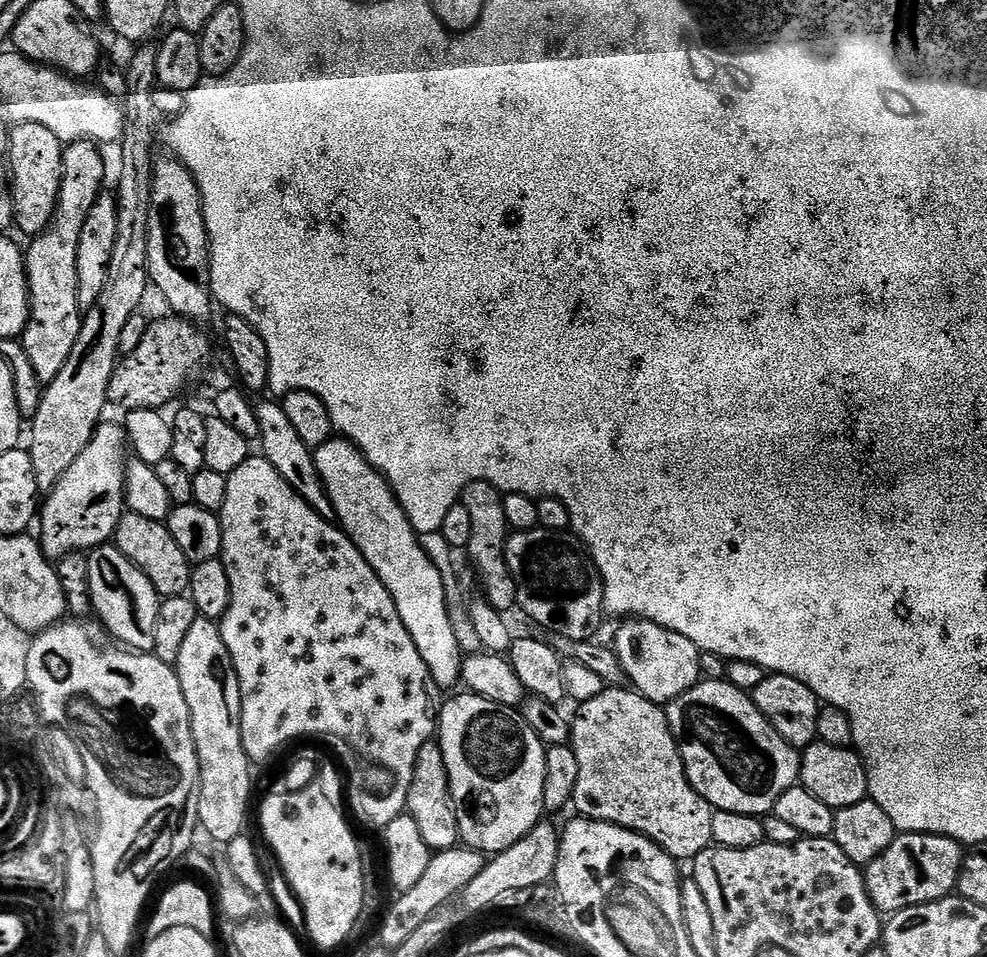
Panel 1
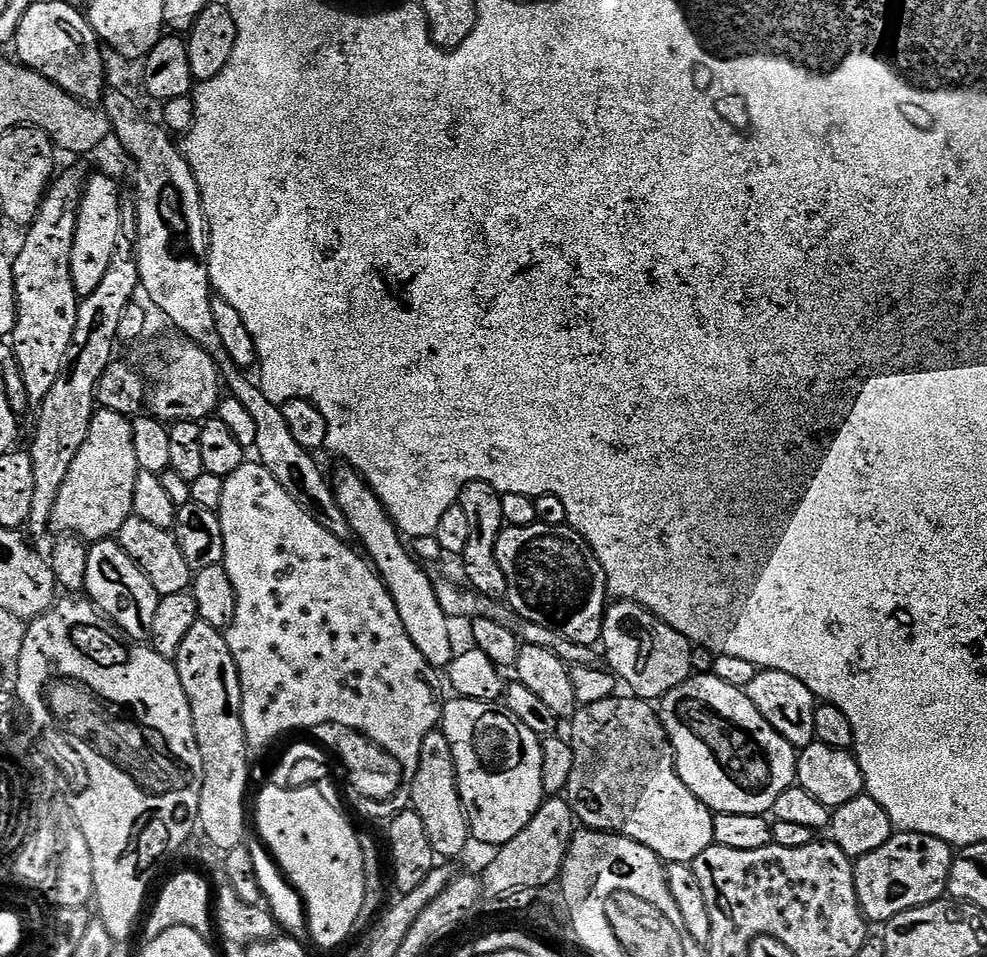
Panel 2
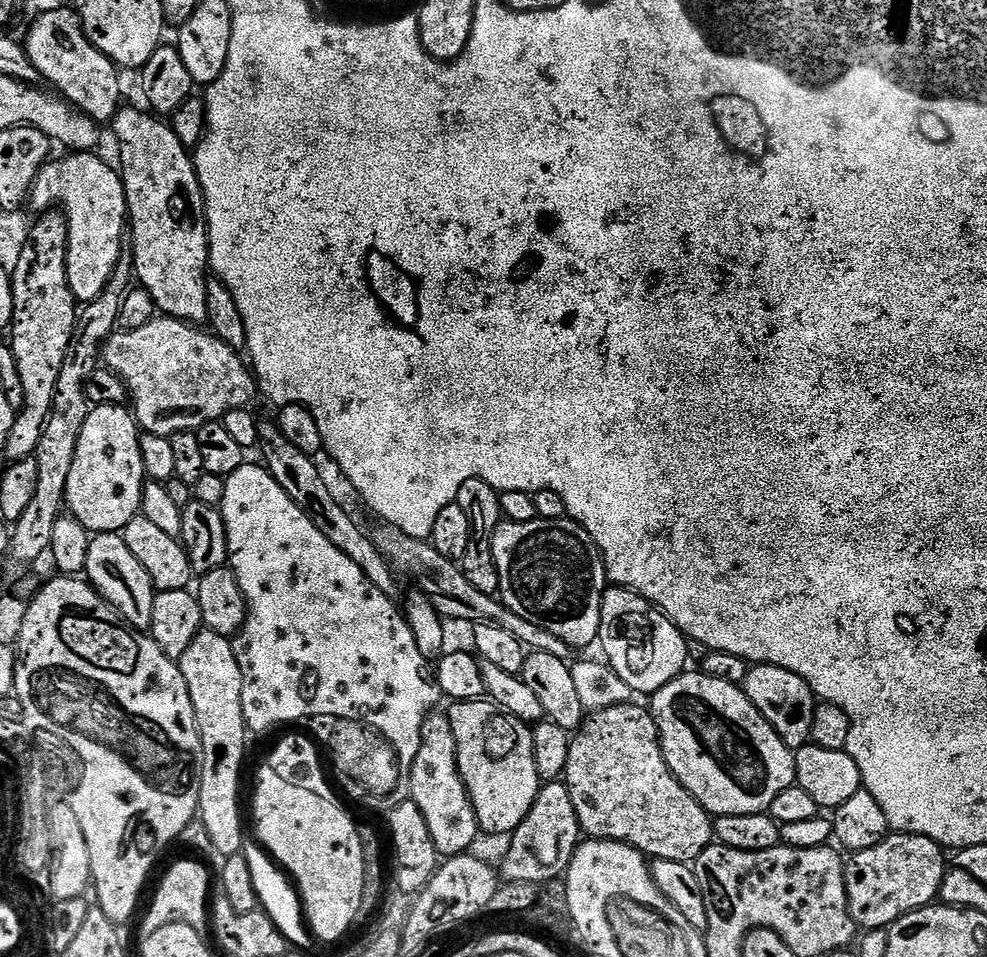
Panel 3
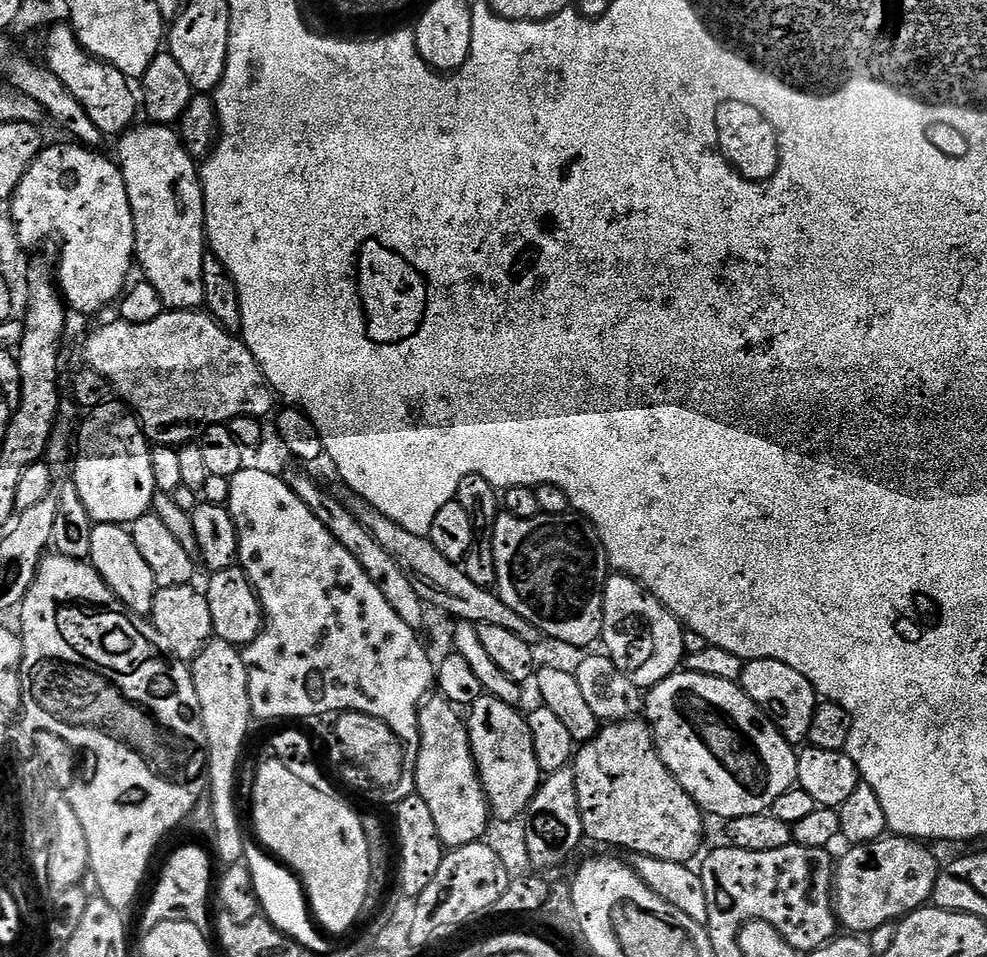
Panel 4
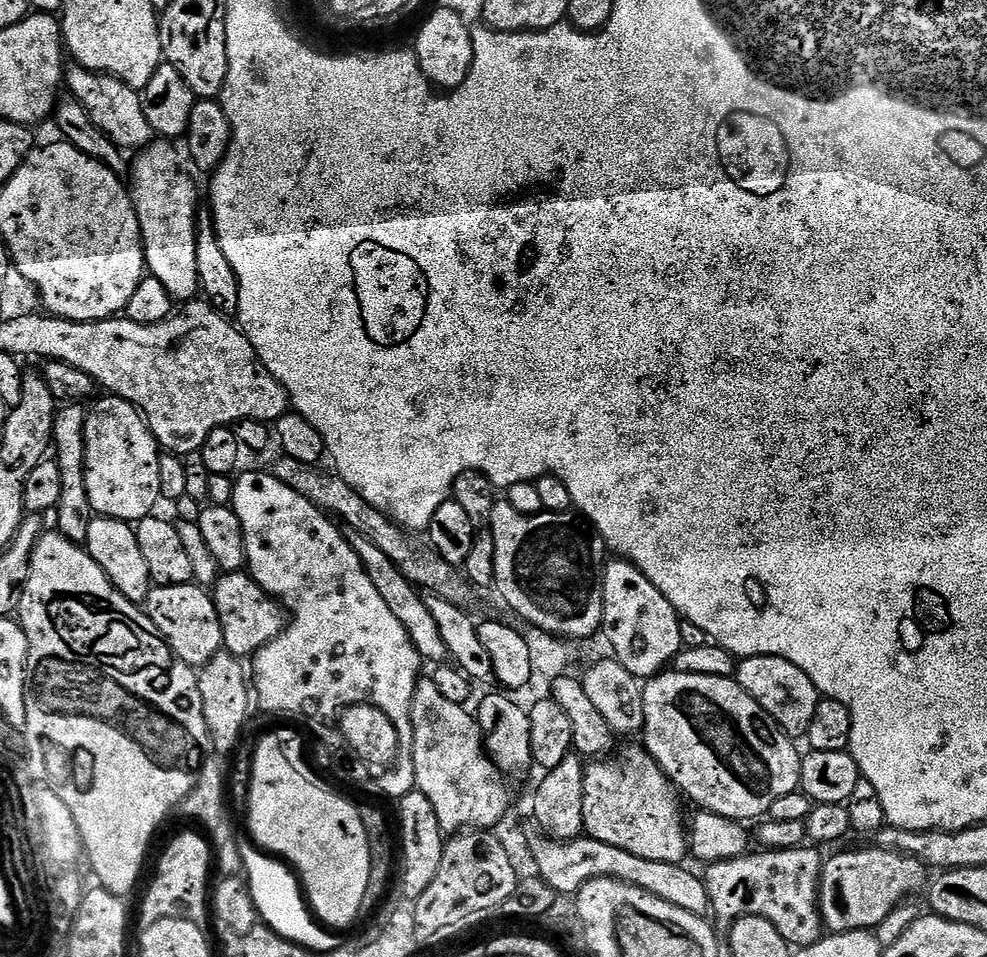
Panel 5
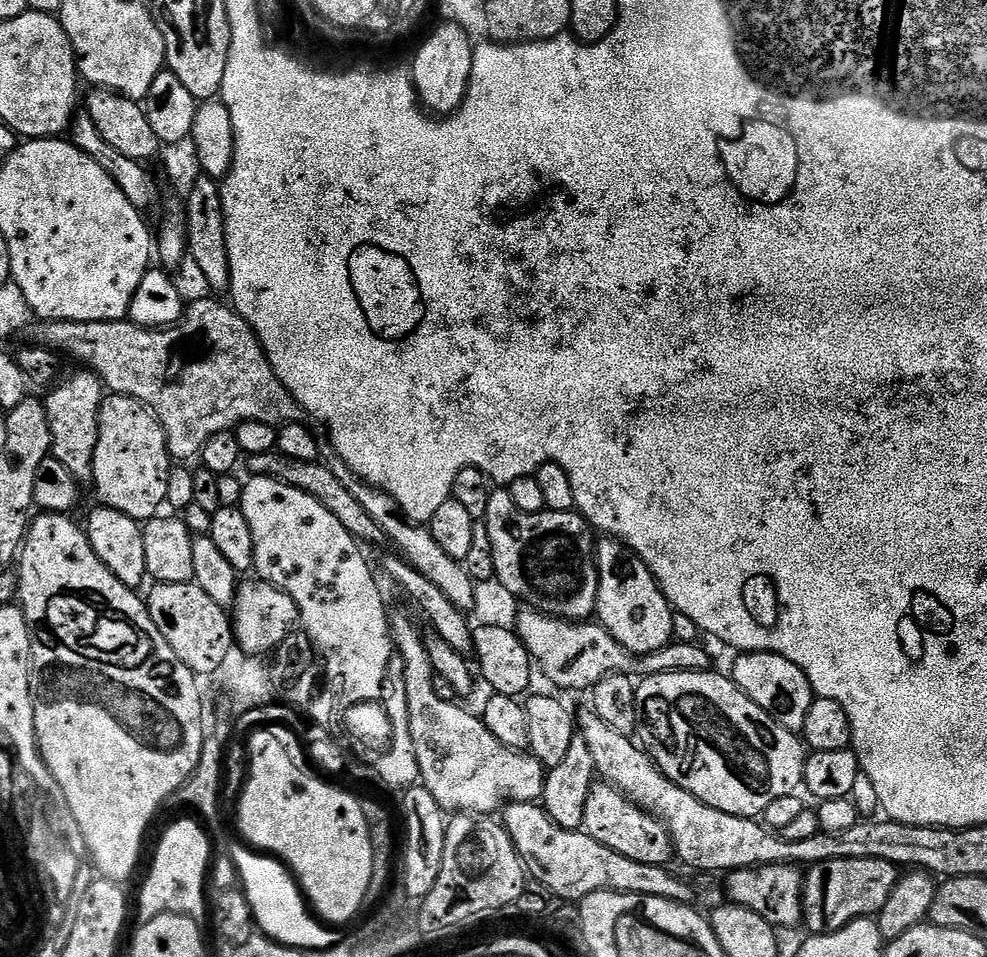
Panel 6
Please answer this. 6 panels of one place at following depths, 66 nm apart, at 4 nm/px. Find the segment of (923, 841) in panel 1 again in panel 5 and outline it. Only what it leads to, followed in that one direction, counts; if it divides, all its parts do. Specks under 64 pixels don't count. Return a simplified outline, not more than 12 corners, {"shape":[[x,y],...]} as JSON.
{"shape":[[875,846],[827,857],[829,933],[874,930],[930,880],[927,864]]}

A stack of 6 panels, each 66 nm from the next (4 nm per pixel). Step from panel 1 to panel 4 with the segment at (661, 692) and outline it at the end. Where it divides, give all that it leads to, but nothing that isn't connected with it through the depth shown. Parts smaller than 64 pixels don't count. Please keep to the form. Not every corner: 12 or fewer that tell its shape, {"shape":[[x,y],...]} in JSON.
{"shape":[[609,575],[602,645],[631,687],[681,671],[684,634],[640,581]]}

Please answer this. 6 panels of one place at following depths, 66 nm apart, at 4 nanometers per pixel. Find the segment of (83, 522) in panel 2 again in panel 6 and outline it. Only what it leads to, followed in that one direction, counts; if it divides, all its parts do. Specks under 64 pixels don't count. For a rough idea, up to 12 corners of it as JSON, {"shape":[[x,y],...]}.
{"shape":[[105,395],[91,478],[135,520],[165,507],[173,467],[156,415]]}

